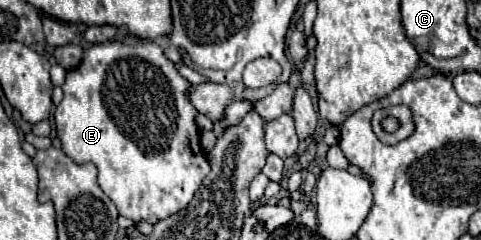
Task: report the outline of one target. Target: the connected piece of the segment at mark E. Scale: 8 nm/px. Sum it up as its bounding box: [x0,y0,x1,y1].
[54,41,210,223]

